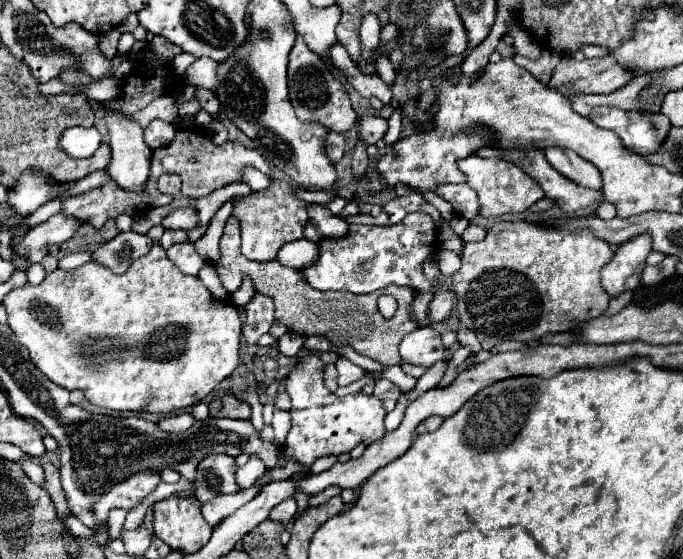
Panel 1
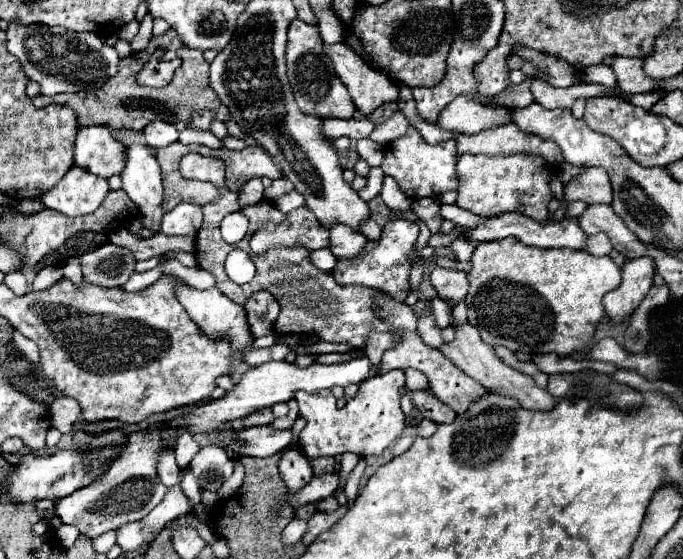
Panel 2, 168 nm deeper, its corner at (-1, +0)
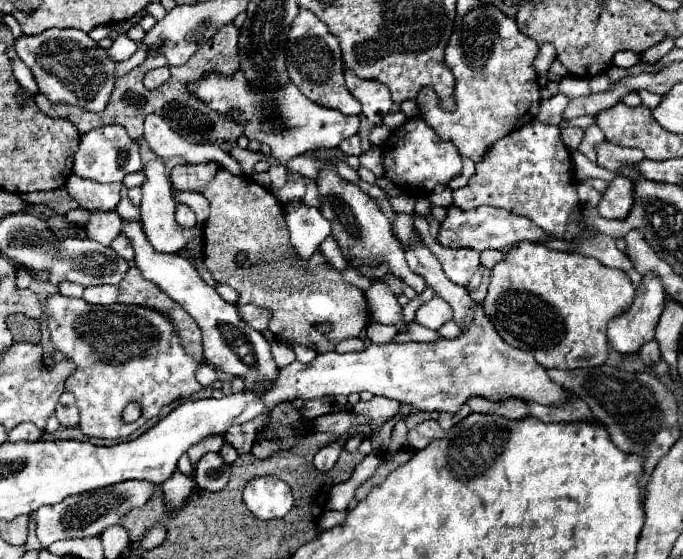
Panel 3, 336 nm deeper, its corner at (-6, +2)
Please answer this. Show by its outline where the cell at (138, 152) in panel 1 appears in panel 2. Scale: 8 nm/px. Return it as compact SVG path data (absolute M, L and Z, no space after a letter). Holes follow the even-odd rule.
M132 143L126 149L126 165L120 173L122 189L140 207L142 225L158 231L164 215L162 203L162 177L156 155L150 147Z

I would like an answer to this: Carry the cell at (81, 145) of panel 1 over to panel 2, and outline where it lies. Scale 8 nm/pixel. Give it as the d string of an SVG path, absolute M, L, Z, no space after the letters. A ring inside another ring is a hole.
M80 127L74 143L74 165L108 179L124 167L126 147L120 145L108 127Z

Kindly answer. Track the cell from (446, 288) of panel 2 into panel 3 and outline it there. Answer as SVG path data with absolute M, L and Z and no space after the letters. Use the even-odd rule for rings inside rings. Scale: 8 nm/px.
M427 233L423 237L423 241L427 243L427 247L435 253L435 257L441 261L445 275L455 281L457 285L467 285L469 279L473 277L473 273L479 267L479 251L475 249L443 249L435 237L431 237L431 233Z

